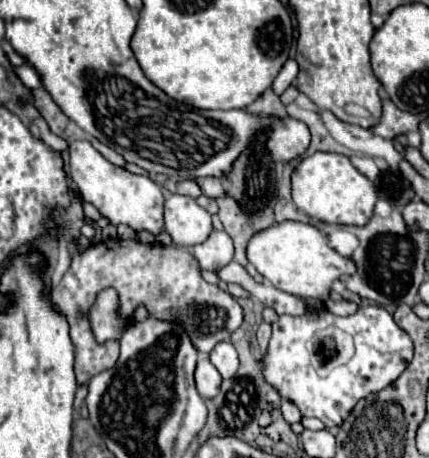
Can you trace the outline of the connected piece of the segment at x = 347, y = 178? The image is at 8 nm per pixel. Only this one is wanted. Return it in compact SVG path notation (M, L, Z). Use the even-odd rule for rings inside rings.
M315 153L305 157L291 175L293 185L293 203L297 209L305 211L309 217L315 217L331 225L367 225L373 217L377 203L375 185L353 167L351 159L339 153Z

